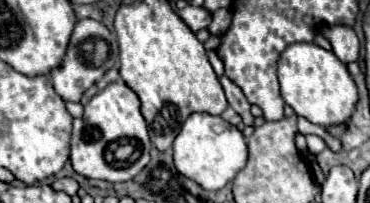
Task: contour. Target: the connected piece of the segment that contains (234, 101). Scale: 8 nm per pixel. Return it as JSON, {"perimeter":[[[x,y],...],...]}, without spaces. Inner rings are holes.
{"perimeter":[[[221,76],[221,86],[225,90],[225,96],[227,96],[227,102],[229,106],[241,116],[243,124],[245,126],[253,126],[253,114],[251,114],[251,104],[247,102],[247,98],[243,96],[243,92],[225,76]]]}

